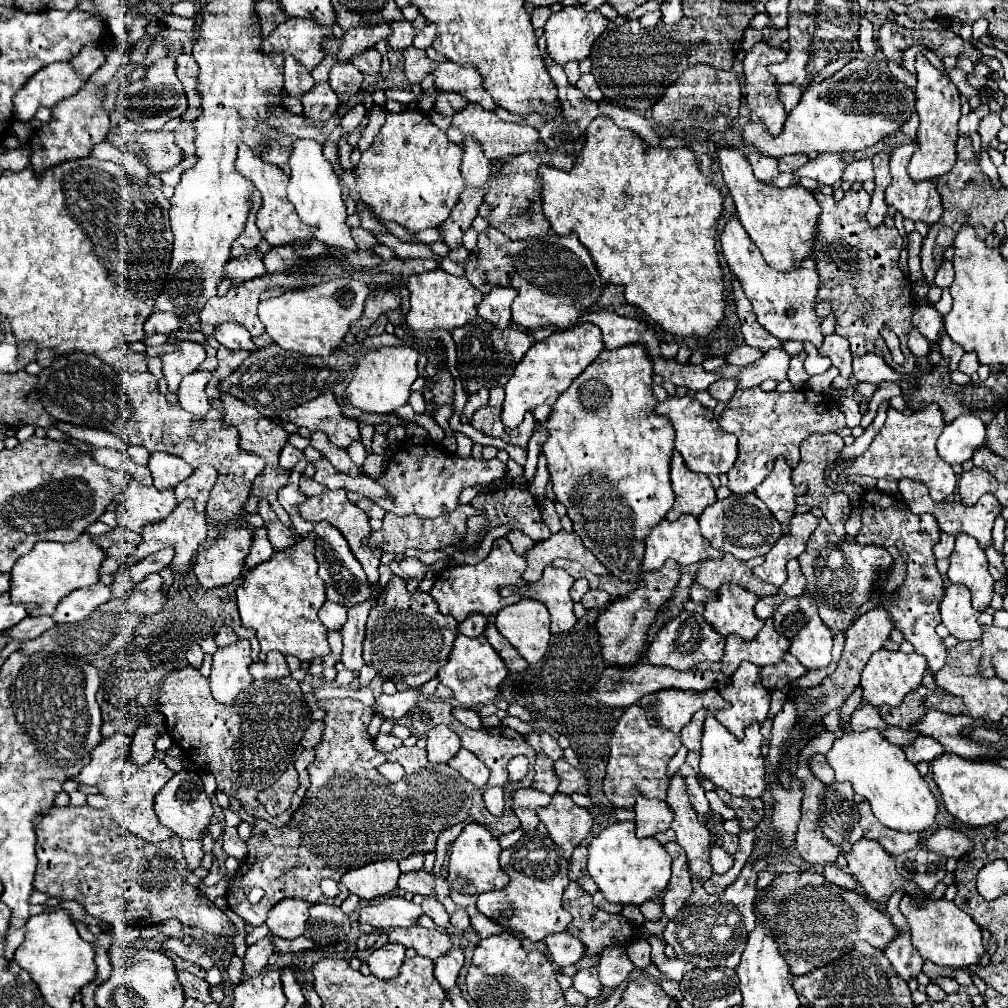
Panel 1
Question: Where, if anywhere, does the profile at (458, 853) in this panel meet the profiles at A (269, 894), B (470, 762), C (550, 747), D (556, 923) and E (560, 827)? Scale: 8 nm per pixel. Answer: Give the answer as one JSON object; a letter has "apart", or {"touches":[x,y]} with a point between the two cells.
{"A":{"touches":[487,829]},"B":"apart","C":"apart","D":{"touches":[497,889]},"E":"apart"}

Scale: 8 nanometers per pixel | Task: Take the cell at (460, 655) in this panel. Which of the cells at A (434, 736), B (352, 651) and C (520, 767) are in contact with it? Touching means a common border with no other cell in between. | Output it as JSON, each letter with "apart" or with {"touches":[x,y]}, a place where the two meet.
{"A":"apart","B":"apart","C":"apart"}

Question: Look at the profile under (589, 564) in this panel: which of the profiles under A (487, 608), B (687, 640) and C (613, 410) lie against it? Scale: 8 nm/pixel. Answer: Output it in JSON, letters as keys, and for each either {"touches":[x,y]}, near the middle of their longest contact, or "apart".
{"A":{"touches":[524,570]},"B":"apart","C":{"touches":[592,552]}}

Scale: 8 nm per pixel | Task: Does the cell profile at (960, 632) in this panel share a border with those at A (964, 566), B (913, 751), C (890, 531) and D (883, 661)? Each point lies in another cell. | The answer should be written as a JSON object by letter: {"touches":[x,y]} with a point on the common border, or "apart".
{"A":{"touches":[971,594]},"B":"apart","C":{"touches":[940,604]},"D":"apart"}

